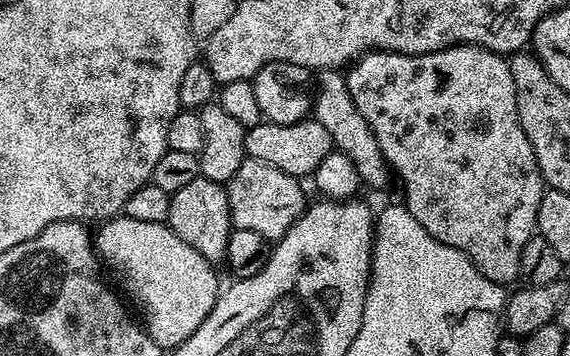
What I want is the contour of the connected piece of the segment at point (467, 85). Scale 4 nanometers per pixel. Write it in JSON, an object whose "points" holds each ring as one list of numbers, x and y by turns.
{"points":[[453,45,435,53,424,55,408,55,407,53,389,53,383,49,376,49,359,57,345,70,348,95,352,95,352,103,356,103,356,111,364,115,368,127,376,135,376,143,380,143,380,151,384,155,391,174,402,184,402,193,406,209,440,243,448,243,448,247,456,247,470,257,470,262,488,279,503,287,509,286,509,281,517,282,520,271,520,251,524,251,524,243,535,236,538,228,538,208,544,192,544,182,536,155,532,151,532,143,528,143,528,135,524,135,524,127,520,127,520,119,516,111,516,87,512,87,512,71,509,60,501,53,493,53,479,45]]}

